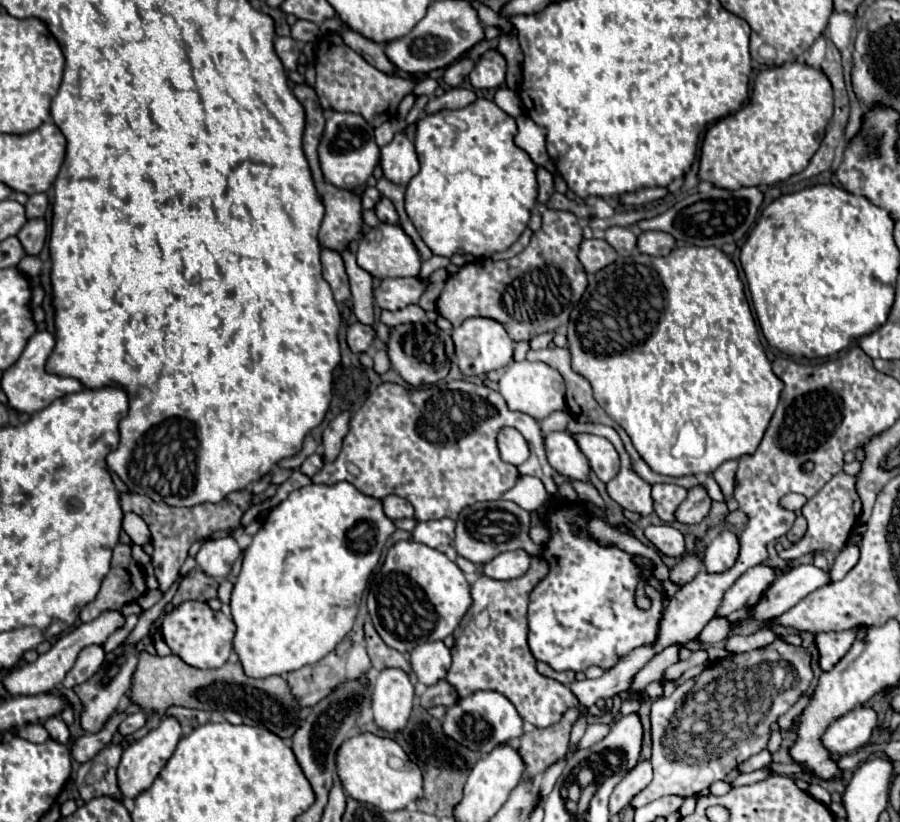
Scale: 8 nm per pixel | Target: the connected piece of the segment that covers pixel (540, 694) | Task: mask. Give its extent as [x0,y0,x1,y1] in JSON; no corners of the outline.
[446,576,580,728]

